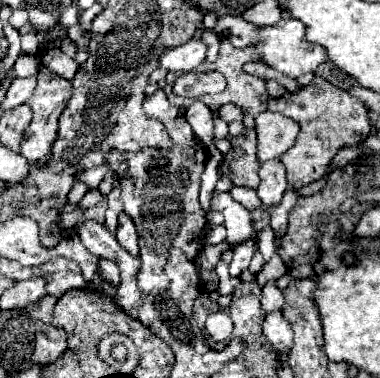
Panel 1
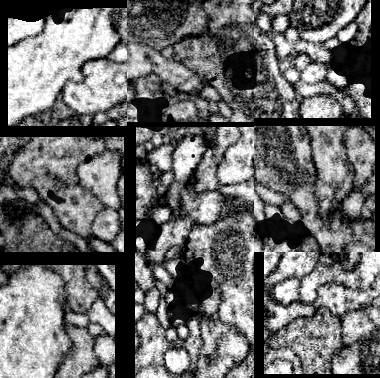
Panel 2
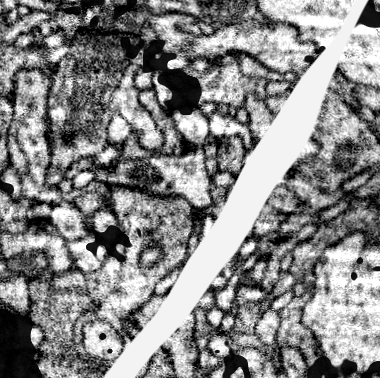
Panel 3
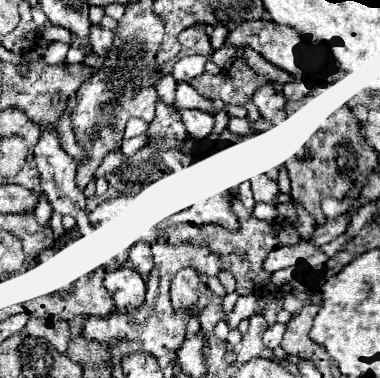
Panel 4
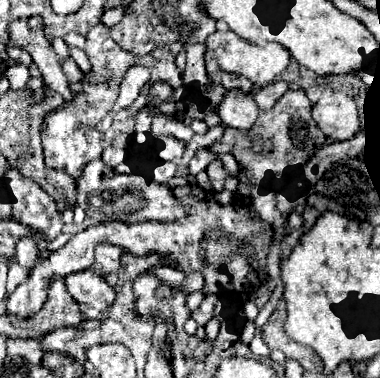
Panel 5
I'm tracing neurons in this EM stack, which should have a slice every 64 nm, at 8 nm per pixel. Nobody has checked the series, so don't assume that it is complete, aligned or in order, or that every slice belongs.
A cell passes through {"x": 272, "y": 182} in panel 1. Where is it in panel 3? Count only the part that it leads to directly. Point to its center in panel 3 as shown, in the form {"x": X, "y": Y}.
{"x": 281, "y": 199}

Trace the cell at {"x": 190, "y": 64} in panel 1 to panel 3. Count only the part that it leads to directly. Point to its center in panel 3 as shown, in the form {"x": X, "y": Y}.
{"x": 277, "y": 46}

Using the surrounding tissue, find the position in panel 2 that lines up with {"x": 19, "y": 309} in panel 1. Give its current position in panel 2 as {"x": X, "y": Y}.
{"x": 377, "y": 327}

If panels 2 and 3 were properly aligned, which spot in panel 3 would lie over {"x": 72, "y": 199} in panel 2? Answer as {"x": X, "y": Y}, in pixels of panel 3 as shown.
{"x": 326, "y": 177}

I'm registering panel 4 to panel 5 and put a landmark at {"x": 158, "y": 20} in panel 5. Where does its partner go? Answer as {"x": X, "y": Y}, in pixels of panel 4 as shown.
{"x": 198, "y": 0}

